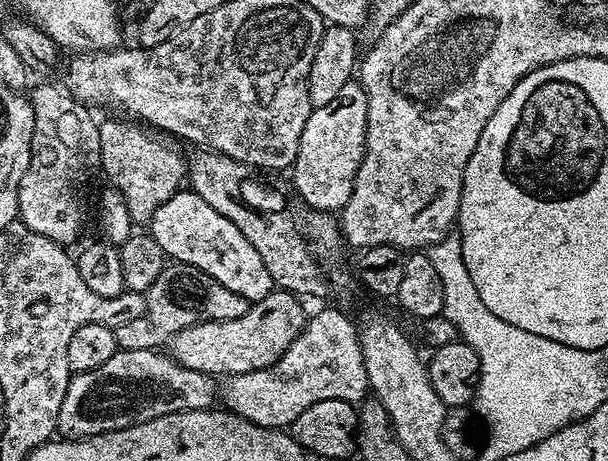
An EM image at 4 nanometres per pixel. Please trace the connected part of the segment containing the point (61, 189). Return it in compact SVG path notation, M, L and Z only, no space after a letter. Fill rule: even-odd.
M44 82L41 86L33 85L31 87L30 101L34 108L34 136L32 137L32 155L30 156L30 164L26 168L26 176L22 176L22 184L18 188L18 208L20 213L18 215L19 221L26 224L26 228L30 228L34 232L38 232L38 236L46 236L50 240L59 242L61 244L69 244L80 234L80 229L84 226L84 217L88 214L88 185L92 182L92 173L97 173L100 166L100 128L97 119L92 119L93 111L85 106L83 102L73 98L68 93L63 85L57 84L55 86L52 82Z

